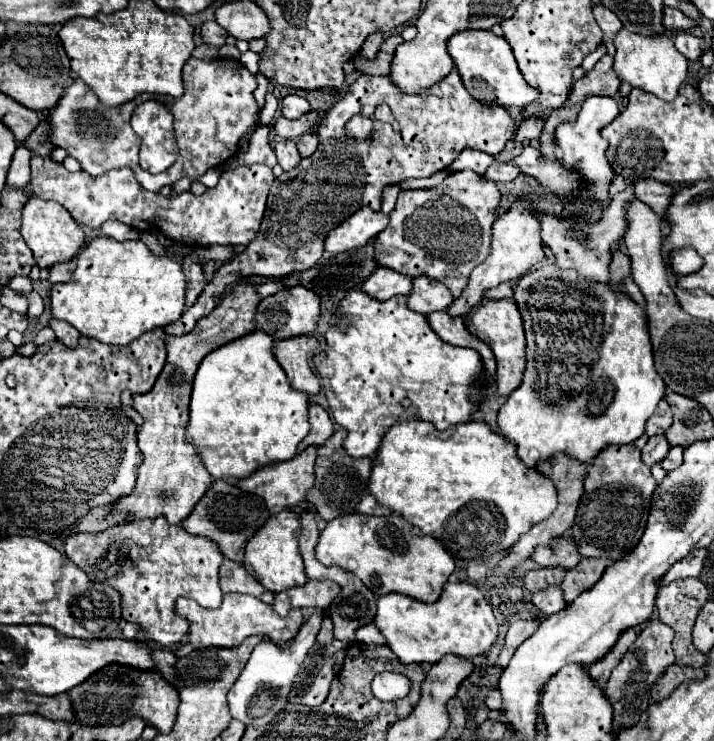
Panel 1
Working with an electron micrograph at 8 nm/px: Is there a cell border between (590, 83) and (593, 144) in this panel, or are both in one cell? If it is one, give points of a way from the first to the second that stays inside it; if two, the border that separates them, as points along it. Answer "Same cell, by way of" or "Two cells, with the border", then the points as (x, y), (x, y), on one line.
Two cells, with the border (558, 150), (558, 146), (554, 141), (557, 126), (566, 121), (573, 121), (580, 112), (583, 102), (589, 96), (605, 95), (617, 97)

